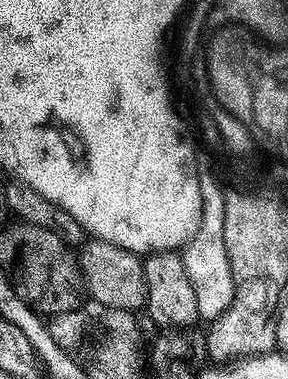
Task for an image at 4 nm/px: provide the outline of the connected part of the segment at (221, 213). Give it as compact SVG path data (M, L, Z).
M201 169L198 173L198 188L202 200L202 220L198 224L198 232L183 247L182 257L186 276L190 276L190 285L194 287L194 297L198 304L198 316L205 323L211 324L215 318L222 316L226 308L230 308L230 300L234 300L234 276L230 268L230 256L226 256L226 212L224 211L225 191L220 190L216 178L210 171Z

